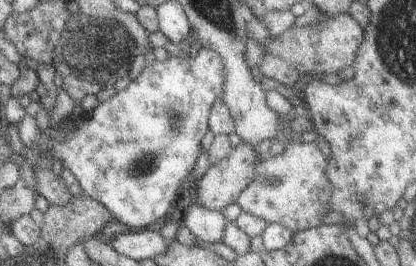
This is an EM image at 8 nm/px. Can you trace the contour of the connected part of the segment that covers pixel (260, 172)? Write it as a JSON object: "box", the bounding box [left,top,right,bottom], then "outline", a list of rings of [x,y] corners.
{"box":[235,137,330,233],"outline":[[[309,137],[296,143],[288,143],[283,147],[282,153],[267,155],[256,161],[252,179],[236,197],[235,202],[242,212],[258,217],[267,224],[277,223],[292,233],[319,226],[322,218],[330,212],[330,183],[324,173],[326,162],[316,143]]]}

